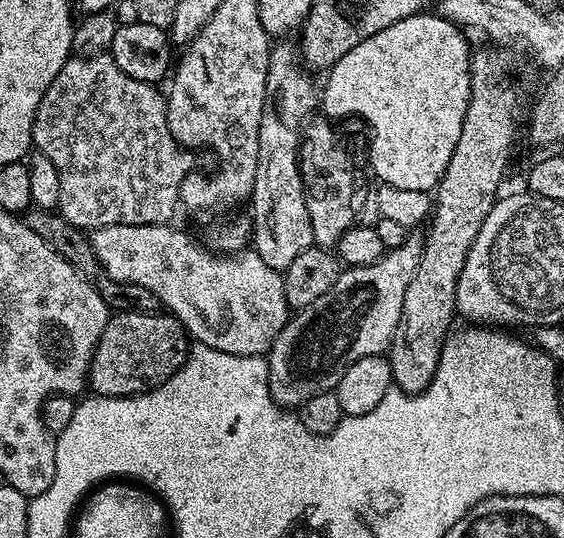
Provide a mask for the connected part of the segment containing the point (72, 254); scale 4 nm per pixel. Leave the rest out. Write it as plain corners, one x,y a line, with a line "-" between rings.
30,210
24,213
23,219
27,226
31,226
31,230
35,230
35,234
39,234
39,238
43,238
53,247
55,254
59,254
64,260
71,262
73,269
95,286
95,290
101,295
105,305
114,313
155,312
162,307
159,298
155,298
155,294
151,294
151,290
147,290
147,286
124,284
107,275
95,254
92,239
82,229
76,228
74,224
63,219
61,215
54,214
49,210

